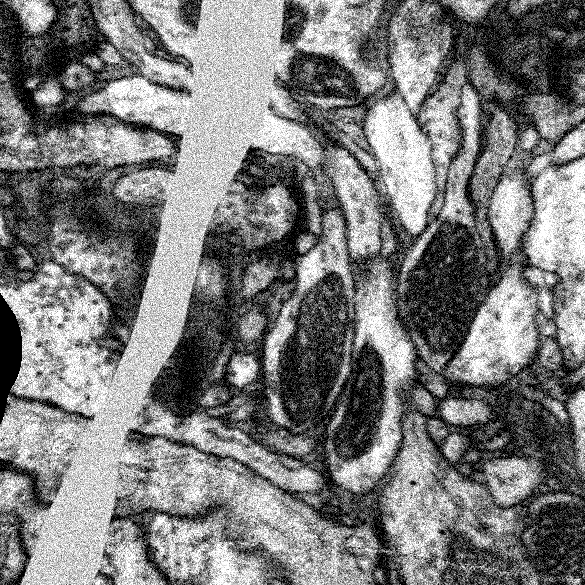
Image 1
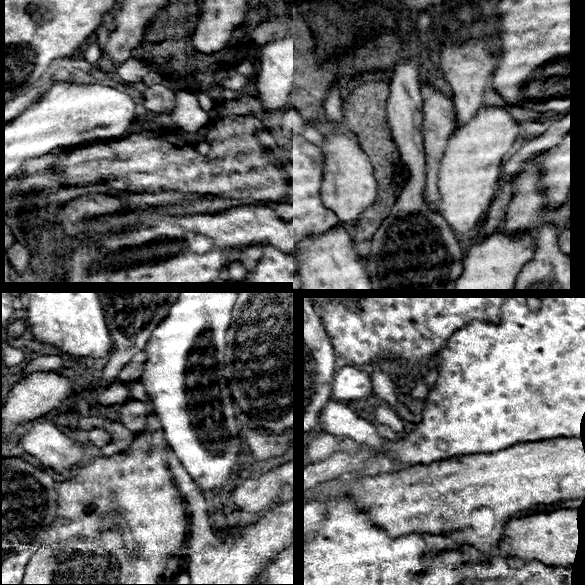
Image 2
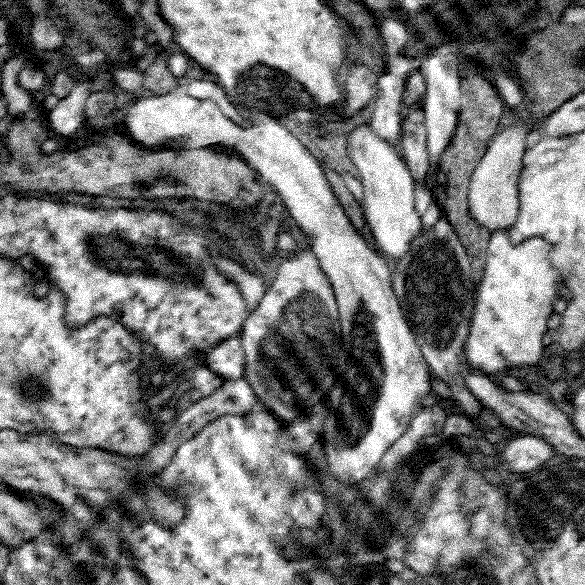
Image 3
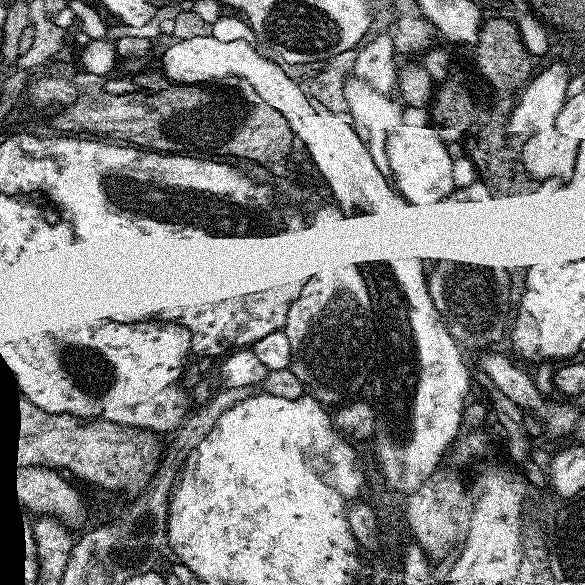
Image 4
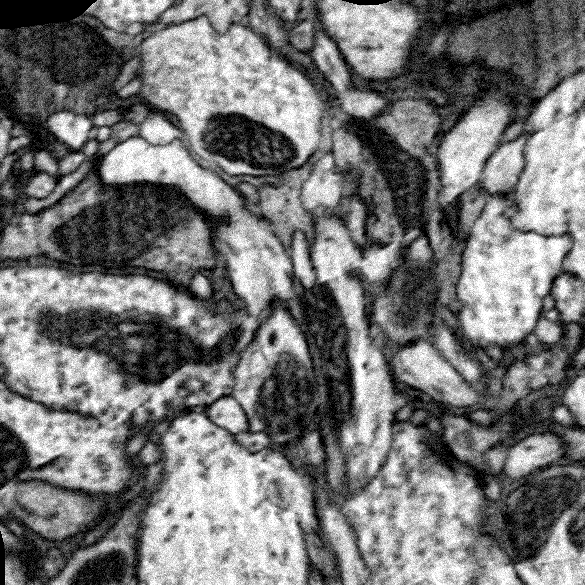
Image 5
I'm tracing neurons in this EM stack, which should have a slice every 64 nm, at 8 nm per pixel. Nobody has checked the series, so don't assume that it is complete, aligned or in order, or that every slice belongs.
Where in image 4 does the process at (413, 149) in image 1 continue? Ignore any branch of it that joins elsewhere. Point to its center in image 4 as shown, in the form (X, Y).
(420, 162)

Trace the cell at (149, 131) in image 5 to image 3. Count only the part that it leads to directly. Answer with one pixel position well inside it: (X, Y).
(204, 89)

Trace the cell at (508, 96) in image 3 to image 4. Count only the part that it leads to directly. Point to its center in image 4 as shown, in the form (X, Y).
(536, 35)

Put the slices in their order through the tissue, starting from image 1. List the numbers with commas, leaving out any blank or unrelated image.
1, 2, 3, 4, 5

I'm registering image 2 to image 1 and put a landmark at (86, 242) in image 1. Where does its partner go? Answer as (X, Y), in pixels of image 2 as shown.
(173, 260)

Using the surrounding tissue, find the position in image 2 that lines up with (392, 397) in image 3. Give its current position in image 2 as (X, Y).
(172, 391)

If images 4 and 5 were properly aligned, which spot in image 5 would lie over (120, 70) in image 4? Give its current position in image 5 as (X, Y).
(60, 189)

